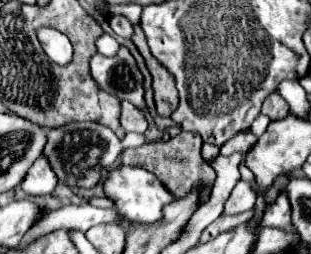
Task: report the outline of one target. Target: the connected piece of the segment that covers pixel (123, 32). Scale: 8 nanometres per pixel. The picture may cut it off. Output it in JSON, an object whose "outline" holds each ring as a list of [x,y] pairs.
{"outline":[[[110,16],[108,22],[110,22],[110,28],[118,36],[122,36],[122,38],[130,38],[132,36],[132,24],[130,24],[130,20],[126,16]]]}

